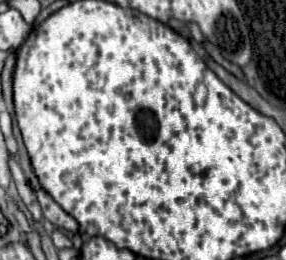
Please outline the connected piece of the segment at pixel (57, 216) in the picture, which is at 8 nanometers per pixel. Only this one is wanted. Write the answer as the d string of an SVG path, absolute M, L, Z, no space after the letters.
M39 190L39 192L37 192L37 198L39 198L39 204L41 204L43 216L45 216L51 224L55 224L55 226L59 226L59 228L65 228L65 230L69 230L69 232L77 232L77 228L79 228L77 220L75 220L73 216L69 216L45 190Z

